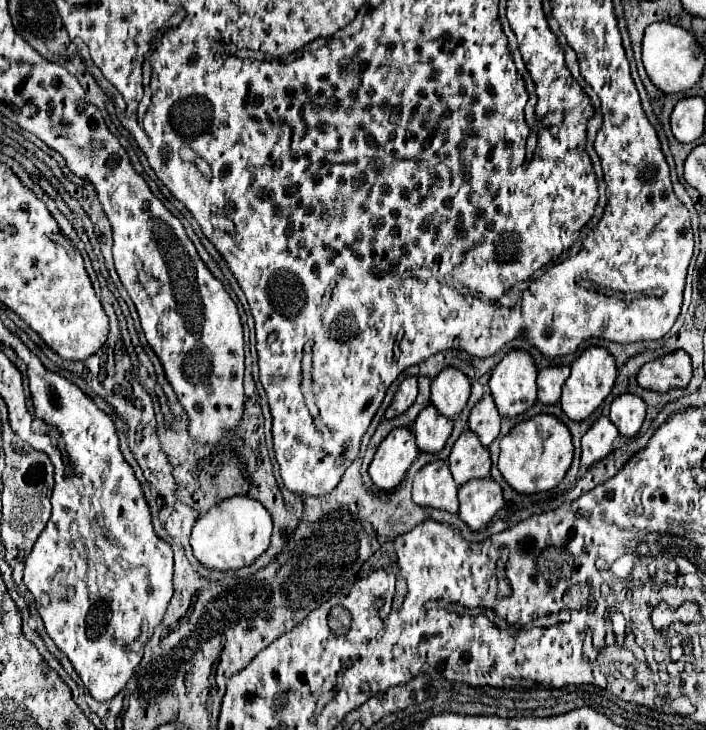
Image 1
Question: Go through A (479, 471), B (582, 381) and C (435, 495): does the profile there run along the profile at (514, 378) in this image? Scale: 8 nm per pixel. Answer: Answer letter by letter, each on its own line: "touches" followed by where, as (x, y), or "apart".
A: apart
B: apart
C: apart

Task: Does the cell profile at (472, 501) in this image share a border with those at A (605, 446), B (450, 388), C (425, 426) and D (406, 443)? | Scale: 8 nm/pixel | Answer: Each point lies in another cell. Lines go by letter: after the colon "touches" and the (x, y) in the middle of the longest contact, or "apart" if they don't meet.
A: apart
B: apart
C: apart
D: apart

